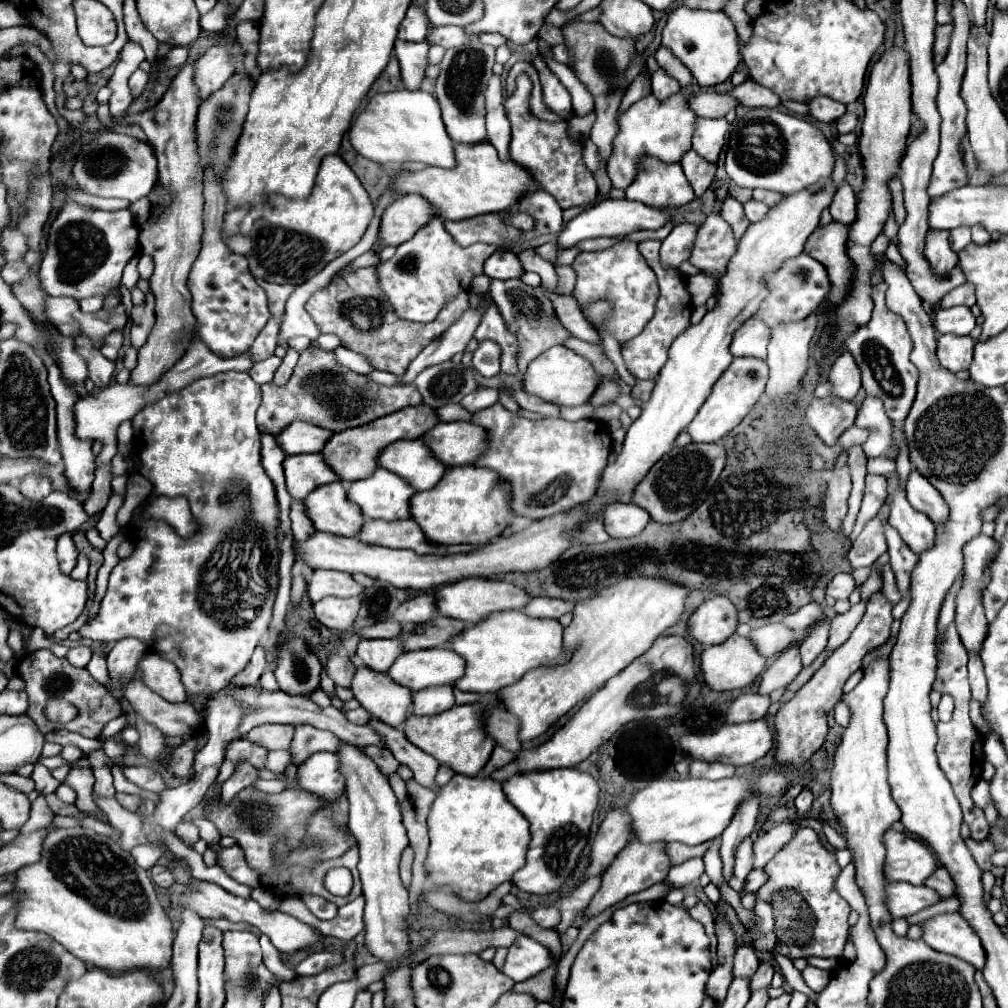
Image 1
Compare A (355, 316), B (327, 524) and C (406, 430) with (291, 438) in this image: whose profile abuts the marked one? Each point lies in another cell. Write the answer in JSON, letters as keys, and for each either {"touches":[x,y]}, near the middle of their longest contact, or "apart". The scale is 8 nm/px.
{"A":"apart","B":"apart","C":{"touches":[327,441]}}

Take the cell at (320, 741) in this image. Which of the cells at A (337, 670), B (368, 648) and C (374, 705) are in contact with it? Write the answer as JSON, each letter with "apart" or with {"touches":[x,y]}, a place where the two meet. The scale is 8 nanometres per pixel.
{"A":"apart","B":"apart","C":"apart"}

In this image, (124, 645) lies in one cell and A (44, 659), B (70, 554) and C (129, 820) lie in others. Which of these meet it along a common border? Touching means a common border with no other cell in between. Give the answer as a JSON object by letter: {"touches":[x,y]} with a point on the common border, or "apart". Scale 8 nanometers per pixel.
{"A":{"touches":[113,695]},"B":"apart","C":"apart"}

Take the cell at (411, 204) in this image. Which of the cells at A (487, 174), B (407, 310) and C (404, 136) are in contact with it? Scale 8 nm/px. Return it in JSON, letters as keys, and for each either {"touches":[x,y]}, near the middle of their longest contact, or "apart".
{"A":{"touches":[425,198]},"B":{"touches":[416,232]},"C":"apart"}

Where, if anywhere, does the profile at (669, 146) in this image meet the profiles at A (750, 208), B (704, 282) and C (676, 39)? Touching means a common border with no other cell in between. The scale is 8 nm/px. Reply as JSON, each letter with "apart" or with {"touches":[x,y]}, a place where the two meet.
{"A":"apart","B":"apart","C":"apart"}

